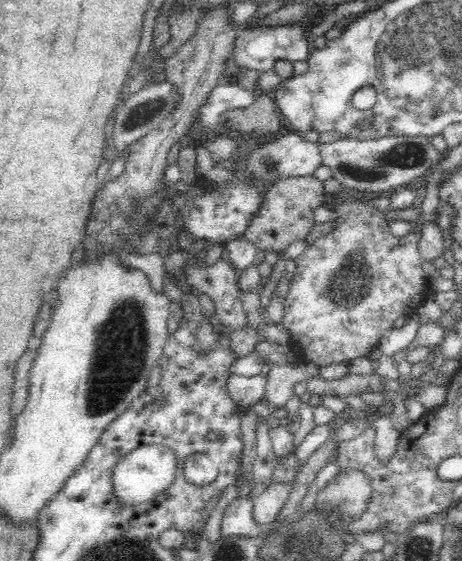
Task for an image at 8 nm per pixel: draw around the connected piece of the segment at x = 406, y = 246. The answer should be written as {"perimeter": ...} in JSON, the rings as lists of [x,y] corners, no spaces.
{"perimeter":[[[362,196],[360,200],[350,198],[336,204],[336,230],[312,242],[295,259],[296,270],[283,298],[280,323],[288,330],[289,345],[295,351],[304,352],[304,358],[318,367],[335,363],[348,365],[356,358],[367,356],[378,347],[380,337],[396,318],[416,313],[431,288],[431,280],[420,267],[423,259],[418,252],[418,234],[392,235],[386,217],[368,202],[370,198]]]}

